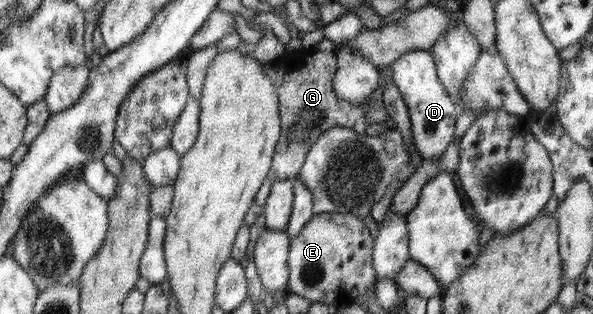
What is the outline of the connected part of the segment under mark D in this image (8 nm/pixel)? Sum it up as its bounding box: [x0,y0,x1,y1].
[391,50,463,158]

